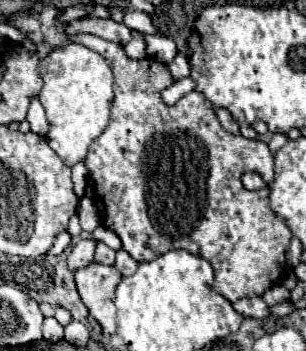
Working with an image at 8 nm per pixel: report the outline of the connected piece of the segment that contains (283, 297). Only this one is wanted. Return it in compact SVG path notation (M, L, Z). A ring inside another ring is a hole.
M274 285L274 287L270 287L270 289L262 295L262 299L264 299L268 305L276 305L276 303L288 301L288 299L290 299L290 291L284 289L284 287L280 287L280 285Z

